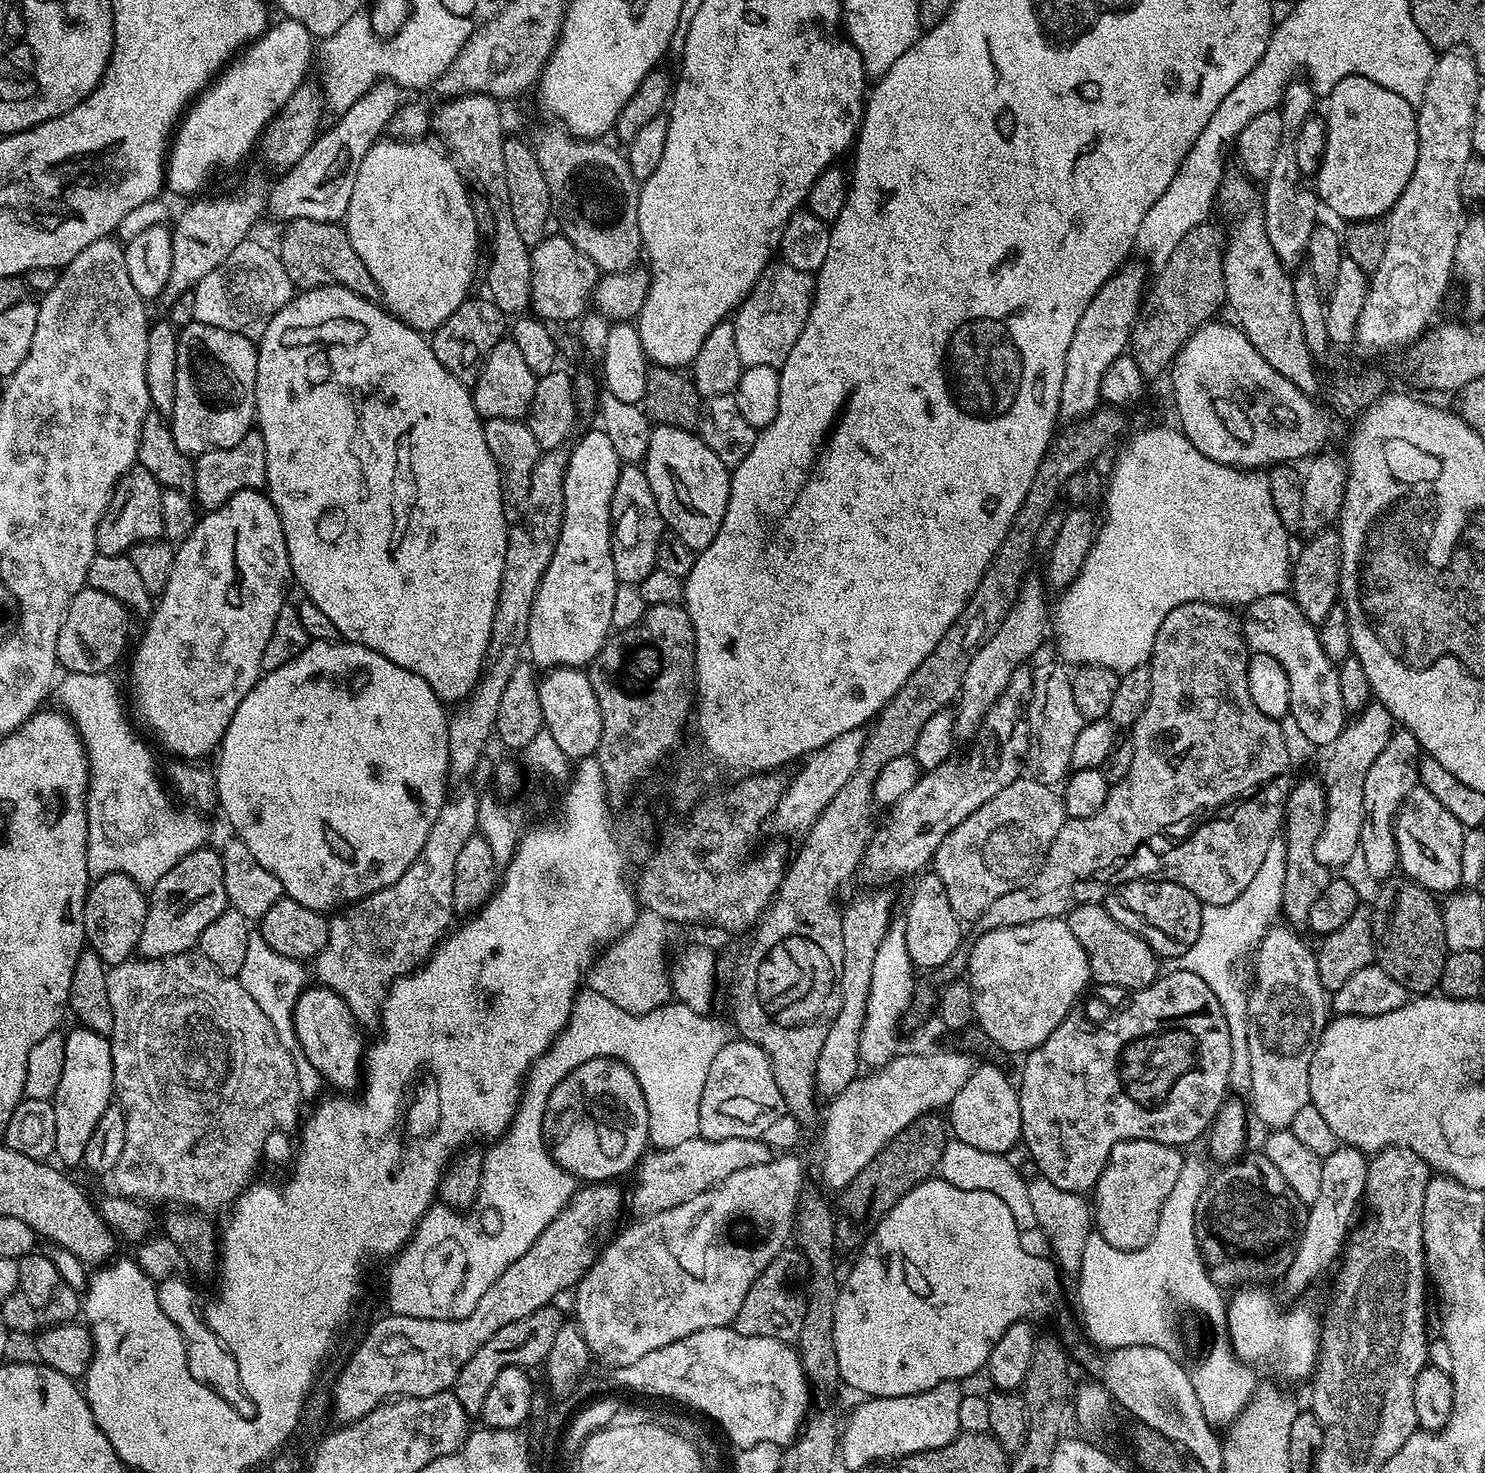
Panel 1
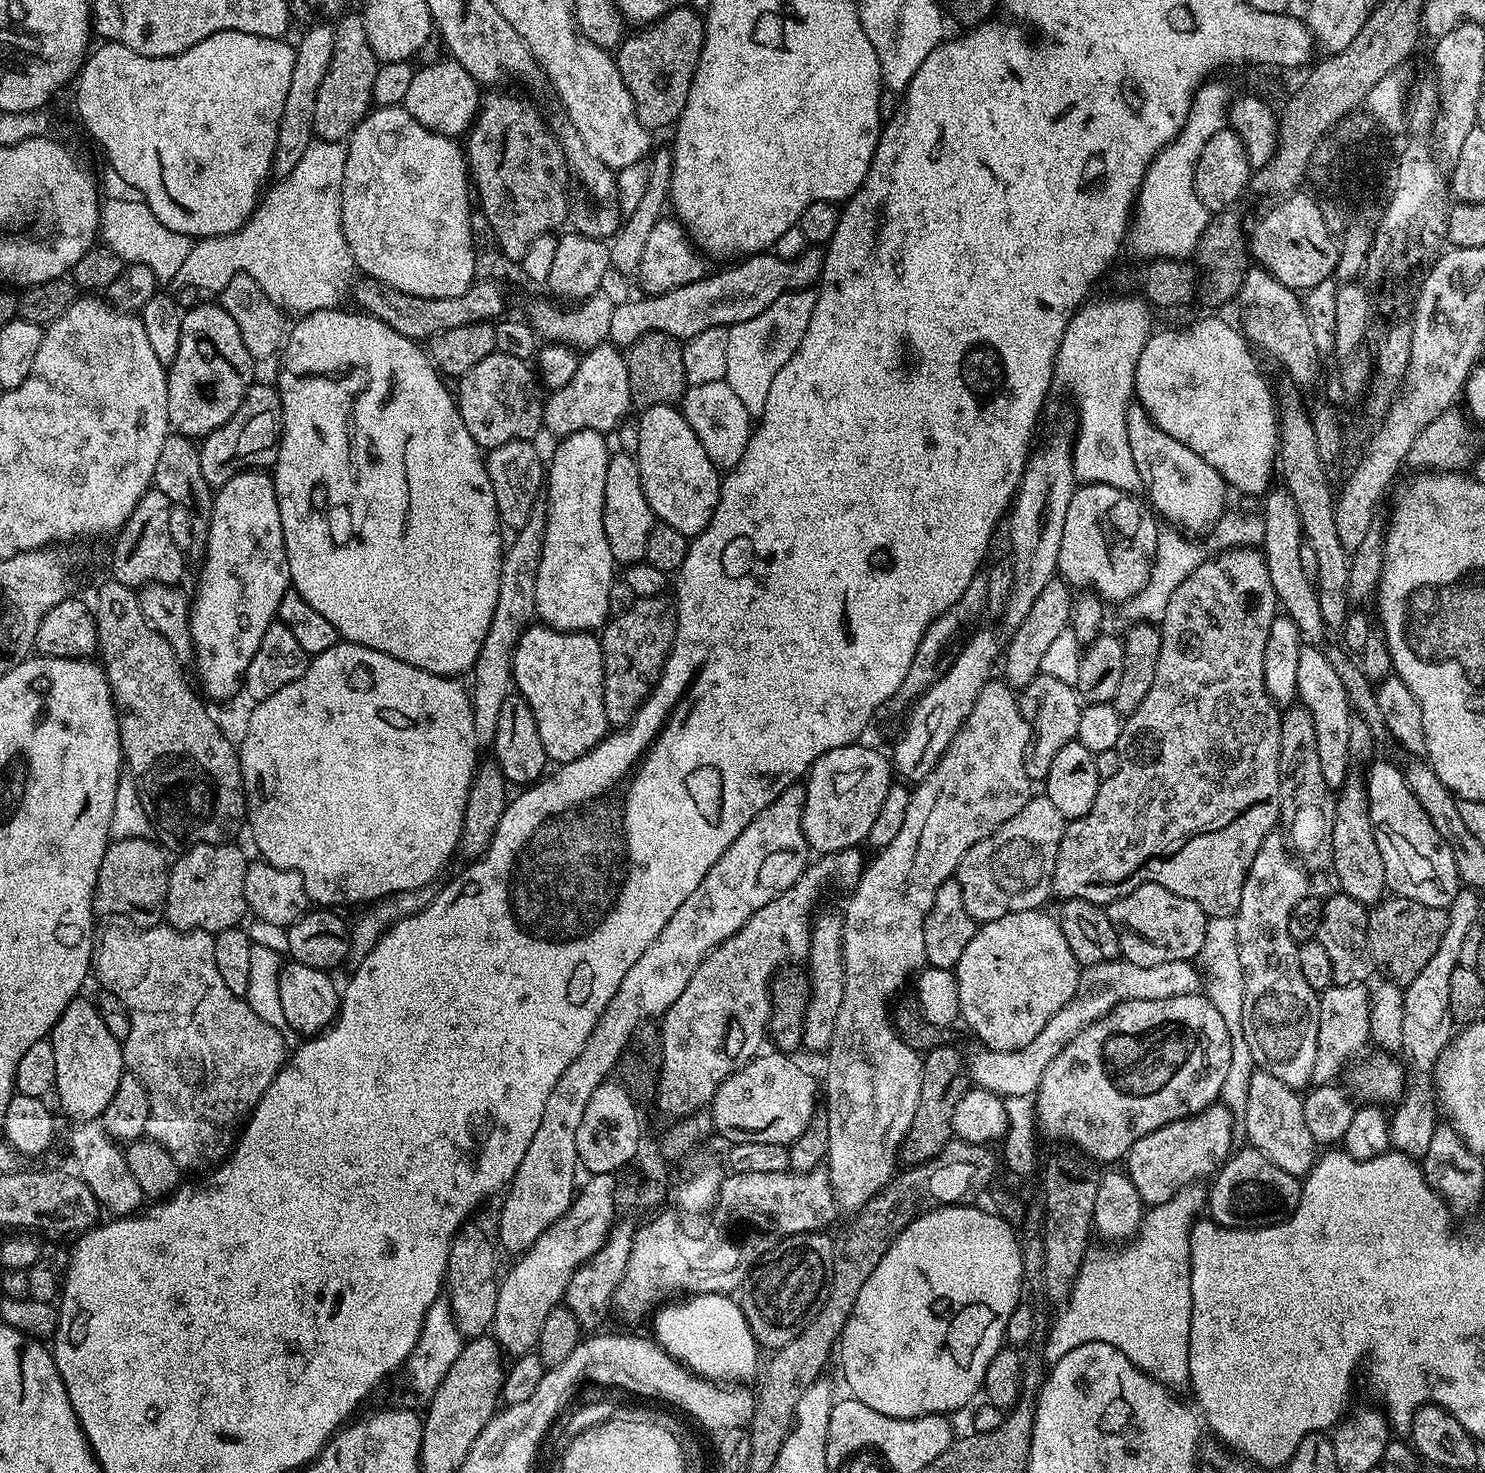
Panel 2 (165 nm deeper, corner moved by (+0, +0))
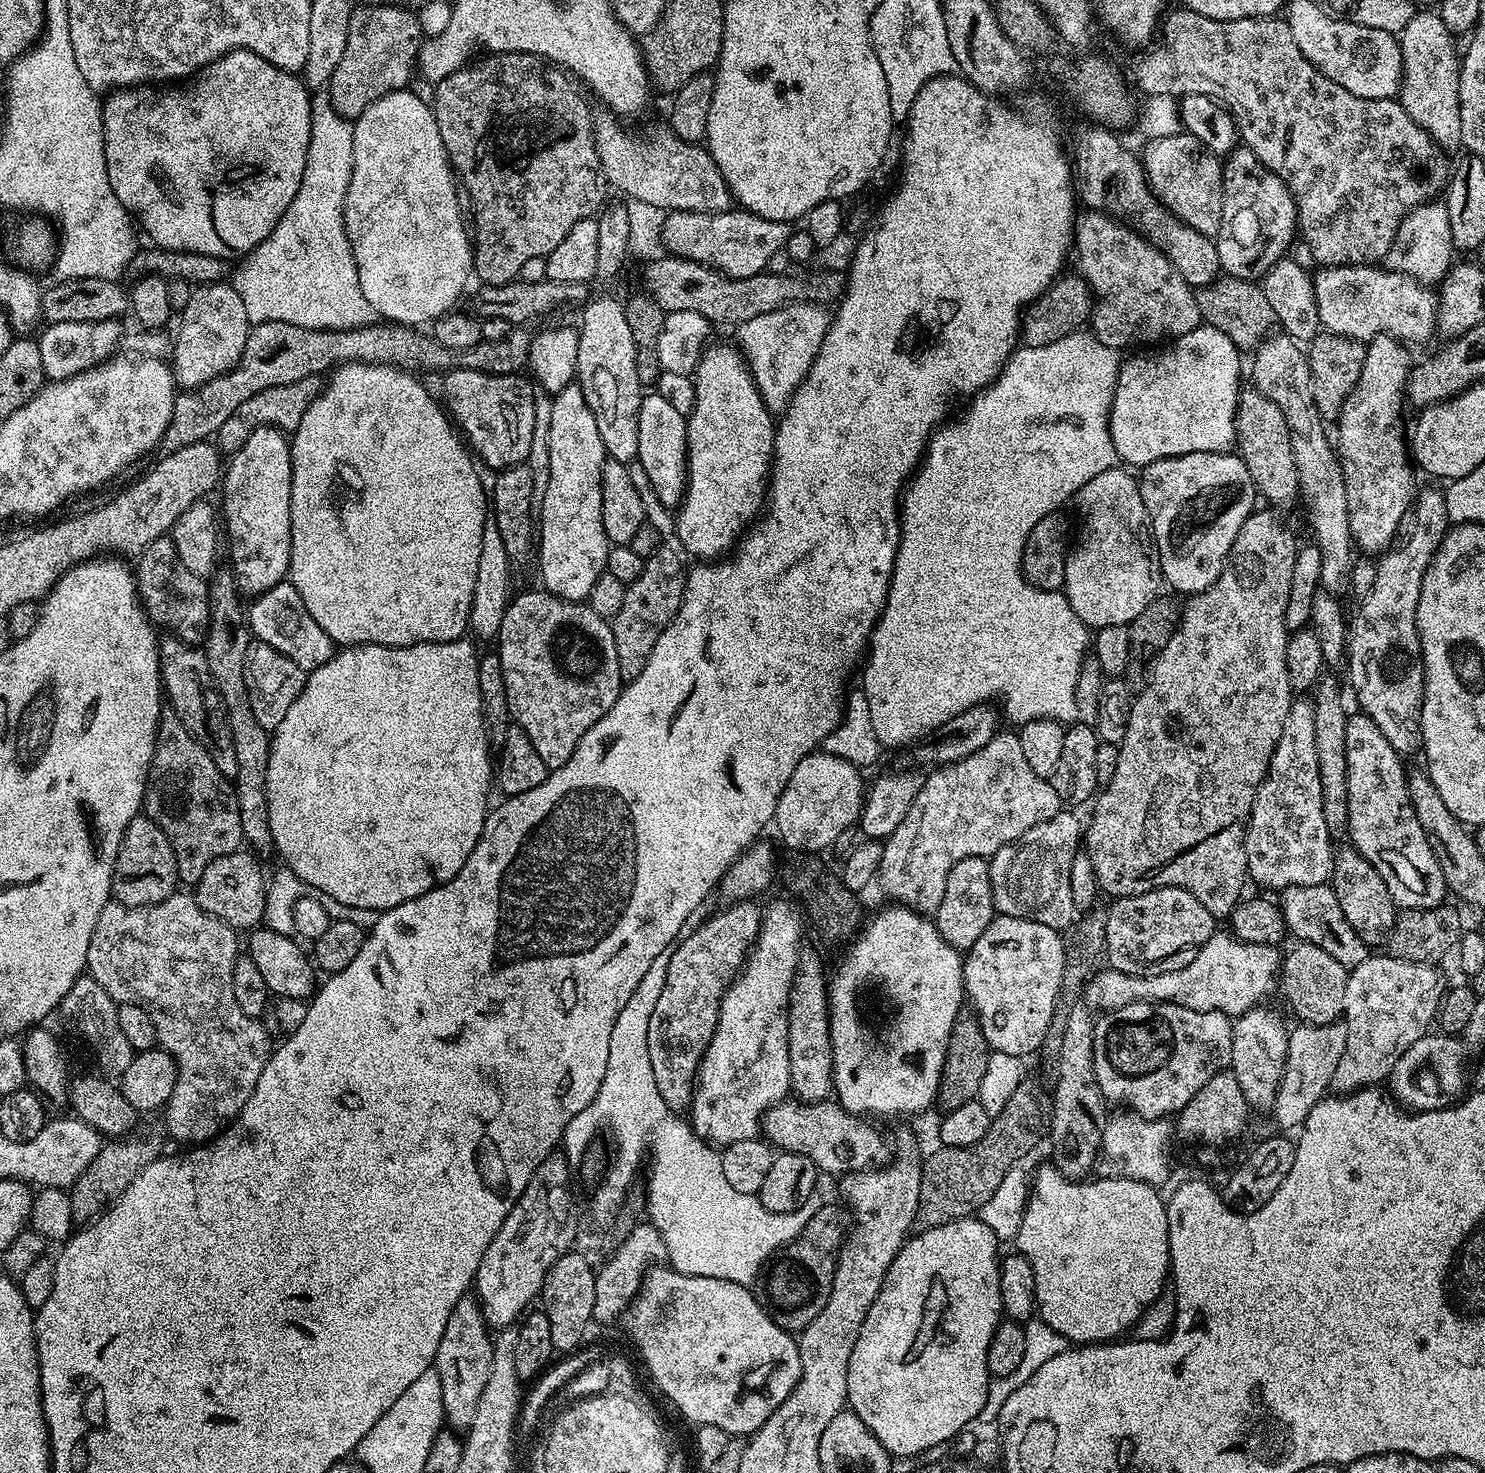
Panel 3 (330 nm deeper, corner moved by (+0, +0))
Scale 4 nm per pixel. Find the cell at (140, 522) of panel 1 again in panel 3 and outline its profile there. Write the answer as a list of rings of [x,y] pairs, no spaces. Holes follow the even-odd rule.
[[[171,535],[160,536],[144,549],[139,557],[140,569],[135,569],[136,591],[144,611],[157,625],[168,624],[167,631],[182,642],[203,645],[204,635],[208,633],[208,585],[205,577],[196,576],[186,566],[182,566],[182,558],[178,558],[178,550],[174,546]]]

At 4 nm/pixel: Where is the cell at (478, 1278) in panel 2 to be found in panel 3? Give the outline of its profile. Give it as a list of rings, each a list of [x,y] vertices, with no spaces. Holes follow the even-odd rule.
[[[472,1294],[463,1296],[450,1314],[446,1330],[442,1330],[442,1342],[438,1342],[434,1361],[434,1370],[442,1382],[444,1418],[449,1425],[453,1424],[453,1429],[466,1430],[470,1426],[478,1398],[482,1398],[482,1390],[490,1379],[493,1362],[494,1336],[484,1320],[480,1301]]]

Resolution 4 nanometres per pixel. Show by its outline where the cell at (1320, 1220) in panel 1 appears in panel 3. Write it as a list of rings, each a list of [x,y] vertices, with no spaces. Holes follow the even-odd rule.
[[[1425,1034],[1394,1062],[1394,1070],[1387,1078],[1397,1105],[1413,1112],[1429,1112],[1446,1108],[1455,1103],[1463,1095],[1464,1090],[1464,1051],[1465,1045],[1457,1037],[1443,1034]]]

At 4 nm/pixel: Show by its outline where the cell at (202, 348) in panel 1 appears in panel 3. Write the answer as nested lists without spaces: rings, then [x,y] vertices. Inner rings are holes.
[[[228,282],[218,284],[202,284],[193,291],[190,302],[186,302],[183,312],[179,313],[180,329],[174,332],[174,343],[170,348],[170,367],[172,375],[179,387],[191,390],[210,382],[219,376],[225,376],[242,358],[249,323],[246,318],[246,306],[242,298],[238,298],[238,290]]]

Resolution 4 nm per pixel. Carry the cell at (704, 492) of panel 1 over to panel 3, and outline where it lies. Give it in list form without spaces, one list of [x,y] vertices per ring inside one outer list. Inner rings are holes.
[[[655,390],[649,391],[649,396],[647,393],[640,398],[636,460],[657,502],[675,509],[683,497],[688,479],[688,422]]]

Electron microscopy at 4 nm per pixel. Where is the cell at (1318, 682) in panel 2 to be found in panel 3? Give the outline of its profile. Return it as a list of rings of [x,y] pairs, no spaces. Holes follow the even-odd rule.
[[[1363,714],[1349,715],[1346,722],[1346,766],[1348,767],[1349,820],[1347,835],[1351,838],[1351,847],[1357,848],[1382,874],[1382,882],[1386,882],[1386,890],[1390,890],[1392,901],[1401,909],[1437,908],[1445,903],[1450,889],[1444,880],[1442,866],[1422,830],[1422,822],[1418,822],[1418,814],[1414,814],[1414,806],[1410,802],[1408,789],[1409,773],[1404,772],[1401,753],[1386,742],[1386,734],[1378,730],[1378,726],[1369,716]]]

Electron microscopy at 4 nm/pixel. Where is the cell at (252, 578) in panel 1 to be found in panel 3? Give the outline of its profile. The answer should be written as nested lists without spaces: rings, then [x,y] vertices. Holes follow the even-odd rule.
[[[256,428],[254,434],[250,434],[250,438],[246,438],[246,442],[242,447],[234,453],[231,453],[229,462],[222,472],[222,492],[224,488],[224,508],[222,504],[222,524],[226,529],[226,552],[232,555],[232,565],[230,571],[232,577],[236,579],[236,586],[245,597],[255,598],[261,596],[266,590],[270,590],[270,586],[281,583],[288,576],[288,567],[290,566],[290,550],[292,549],[292,539],[290,538],[290,494],[292,493],[292,449],[290,440],[280,429]]]

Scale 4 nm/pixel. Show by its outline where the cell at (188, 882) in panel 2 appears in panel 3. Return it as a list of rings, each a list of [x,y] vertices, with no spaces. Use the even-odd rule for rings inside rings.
[[[237,850],[222,858],[214,858],[202,878],[194,885],[194,895],[198,906],[204,912],[217,916],[219,920],[230,925],[233,930],[248,928],[252,930],[264,918],[264,893],[266,891],[266,872],[260,869],[260,864],[251,856],[251,851]]]

